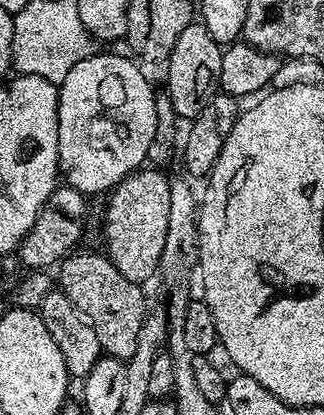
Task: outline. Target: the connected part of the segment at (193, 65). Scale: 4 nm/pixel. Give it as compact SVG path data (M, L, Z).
M192 22L180 34L176 46L172 46L170 59L165 61L166 84L164 90L172 98L176 114L186 122L194 120L208 106L208 102L220 91L220 62L223 45L218 44L201 22Z

